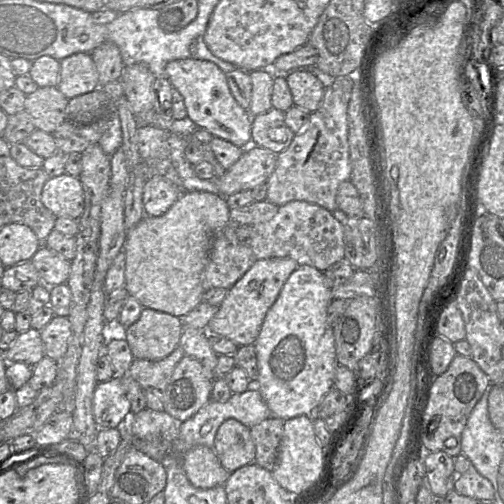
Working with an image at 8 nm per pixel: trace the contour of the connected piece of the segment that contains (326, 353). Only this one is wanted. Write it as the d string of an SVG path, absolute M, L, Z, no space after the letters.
M299 265L268 310L260 334L254 343L259 369L255 386L272 416L285 421L300 415L313 415L322 399L334 387L338 363L333 326L327 319L327 309L332 300L331 287L324 273L310 265Z

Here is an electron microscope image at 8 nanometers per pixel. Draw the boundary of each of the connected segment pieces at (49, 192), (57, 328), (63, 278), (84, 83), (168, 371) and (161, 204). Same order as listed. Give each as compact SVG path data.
M66 173L50 177L42 188L41 201L57 218L78 220L84 211L84 192L79 178Z
M54 316L51 321L40 330L44 346L44 355L55 361L61 359L67 351L71 336L71 324L65 316Z
M42 245L31 259L37 269L41 283L56 286L66 283L70 274L71 262L64 256Z
M79 52L60 60L57 88L68 99L99 88L98 72L91 53Z
M178 345L170 355L160 360L134 359L128 372L143 388L164 391L176 365L184 356L184 350Z
M154 175L145 182L143 188L143 207L147 216L157 217L163 215L183 193L163 175Z

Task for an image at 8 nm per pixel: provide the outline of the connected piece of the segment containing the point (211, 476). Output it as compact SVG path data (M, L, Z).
M198 445L182 455L182 466L189 482L196 488L221 486L230 477L214 449Z

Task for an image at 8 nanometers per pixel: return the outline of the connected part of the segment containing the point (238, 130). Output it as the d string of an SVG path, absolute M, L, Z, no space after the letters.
M198 59L173 60L167 63L165 76L182 95L187 117L197 127L204 128L214 137L224 139L240 148L252 144L252 116L236 102L229 90L225 73L217 65Z

